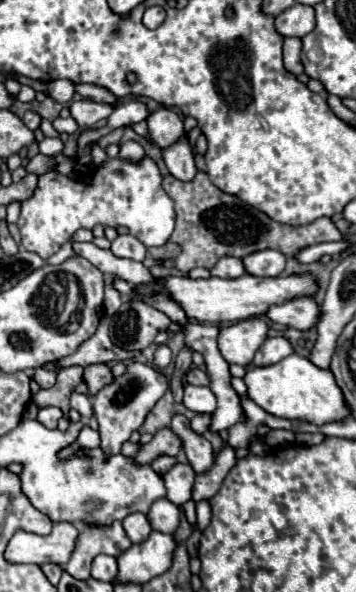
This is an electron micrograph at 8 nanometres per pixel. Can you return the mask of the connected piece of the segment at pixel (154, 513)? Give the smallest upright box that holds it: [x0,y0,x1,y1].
[148,498,180,534]

